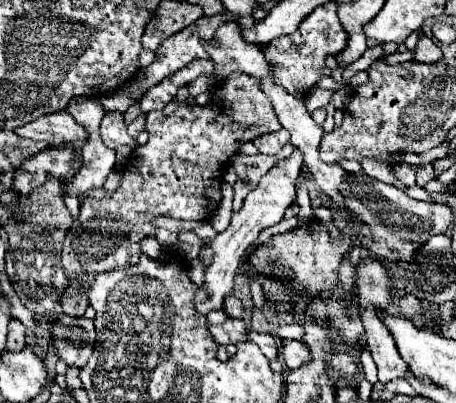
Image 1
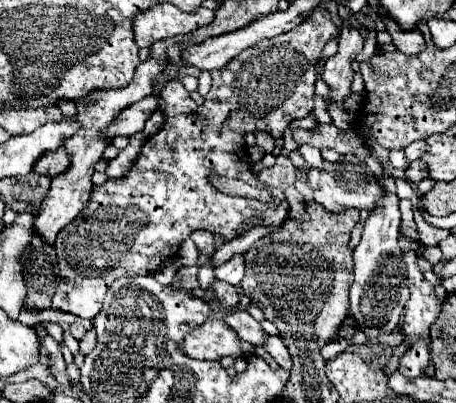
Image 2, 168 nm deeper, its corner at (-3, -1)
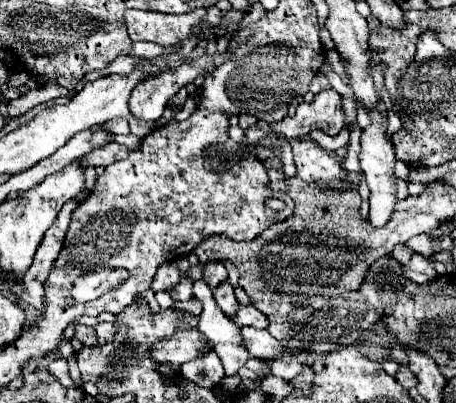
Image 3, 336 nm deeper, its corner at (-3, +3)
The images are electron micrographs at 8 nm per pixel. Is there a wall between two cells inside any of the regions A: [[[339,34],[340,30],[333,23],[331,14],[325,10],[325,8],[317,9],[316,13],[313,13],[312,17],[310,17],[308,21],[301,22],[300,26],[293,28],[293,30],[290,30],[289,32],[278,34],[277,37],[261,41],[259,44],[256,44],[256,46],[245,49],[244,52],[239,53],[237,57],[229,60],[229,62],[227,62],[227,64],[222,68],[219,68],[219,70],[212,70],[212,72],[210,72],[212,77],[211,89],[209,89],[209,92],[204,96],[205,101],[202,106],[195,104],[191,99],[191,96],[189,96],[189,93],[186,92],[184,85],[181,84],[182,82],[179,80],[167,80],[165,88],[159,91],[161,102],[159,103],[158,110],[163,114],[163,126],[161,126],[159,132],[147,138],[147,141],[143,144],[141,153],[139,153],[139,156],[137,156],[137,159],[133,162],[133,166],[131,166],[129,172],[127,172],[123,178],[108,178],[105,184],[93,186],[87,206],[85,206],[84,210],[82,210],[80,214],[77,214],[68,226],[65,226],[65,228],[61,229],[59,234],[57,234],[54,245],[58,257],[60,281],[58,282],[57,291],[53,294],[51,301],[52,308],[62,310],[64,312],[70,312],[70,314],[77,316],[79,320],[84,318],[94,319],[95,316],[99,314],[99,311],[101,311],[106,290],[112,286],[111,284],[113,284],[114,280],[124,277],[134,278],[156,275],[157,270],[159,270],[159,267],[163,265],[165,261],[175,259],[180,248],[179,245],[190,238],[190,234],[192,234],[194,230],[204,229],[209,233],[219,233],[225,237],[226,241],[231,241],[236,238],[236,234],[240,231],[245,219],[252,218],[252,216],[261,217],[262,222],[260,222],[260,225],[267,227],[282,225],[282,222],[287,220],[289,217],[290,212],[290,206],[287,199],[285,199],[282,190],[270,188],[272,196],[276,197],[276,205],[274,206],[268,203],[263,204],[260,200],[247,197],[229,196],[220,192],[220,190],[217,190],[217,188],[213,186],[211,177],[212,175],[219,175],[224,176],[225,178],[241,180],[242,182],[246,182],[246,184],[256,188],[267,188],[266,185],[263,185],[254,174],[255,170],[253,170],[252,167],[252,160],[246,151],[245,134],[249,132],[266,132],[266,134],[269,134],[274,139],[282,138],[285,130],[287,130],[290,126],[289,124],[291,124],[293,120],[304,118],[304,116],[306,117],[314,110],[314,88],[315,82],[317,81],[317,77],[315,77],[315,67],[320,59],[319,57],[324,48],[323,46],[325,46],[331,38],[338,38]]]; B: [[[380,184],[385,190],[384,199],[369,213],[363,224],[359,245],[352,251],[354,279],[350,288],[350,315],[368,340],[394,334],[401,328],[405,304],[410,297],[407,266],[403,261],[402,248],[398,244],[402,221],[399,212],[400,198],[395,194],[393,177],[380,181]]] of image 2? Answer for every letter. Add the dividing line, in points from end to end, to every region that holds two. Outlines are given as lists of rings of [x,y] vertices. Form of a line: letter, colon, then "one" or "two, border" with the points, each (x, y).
A: one
B: one

